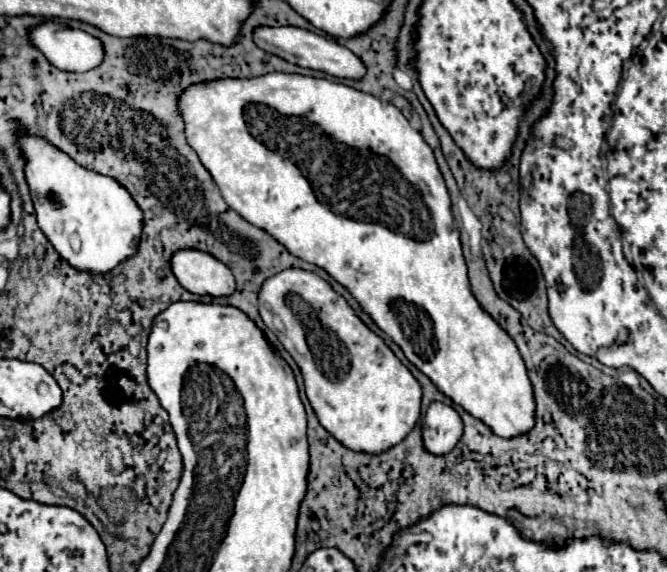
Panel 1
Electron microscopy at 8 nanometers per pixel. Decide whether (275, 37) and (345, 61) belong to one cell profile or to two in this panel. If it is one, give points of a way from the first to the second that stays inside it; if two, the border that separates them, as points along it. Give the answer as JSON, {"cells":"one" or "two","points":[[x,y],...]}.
{"cells":"one","points":[[322,44]]}

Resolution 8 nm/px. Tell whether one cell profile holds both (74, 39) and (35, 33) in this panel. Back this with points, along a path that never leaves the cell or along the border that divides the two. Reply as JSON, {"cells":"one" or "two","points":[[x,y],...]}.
{"cells":"one","points":[[55,47]]}

